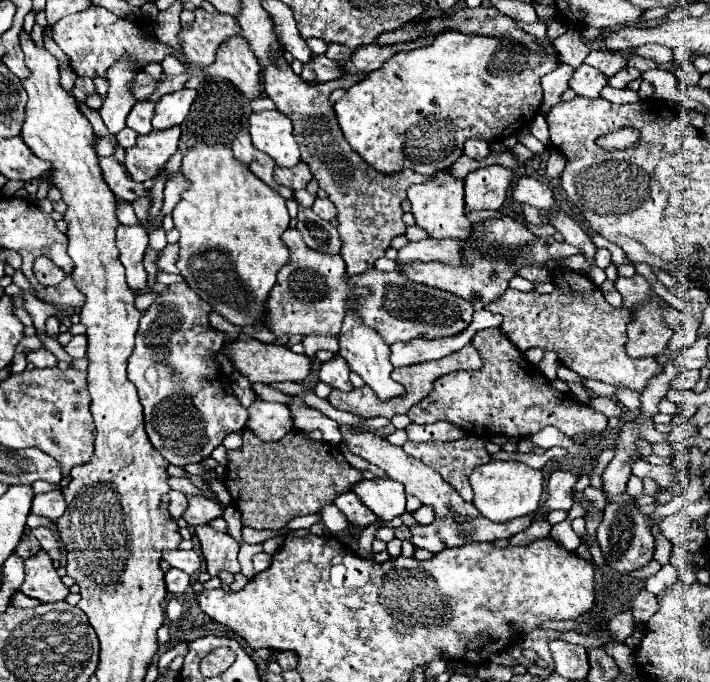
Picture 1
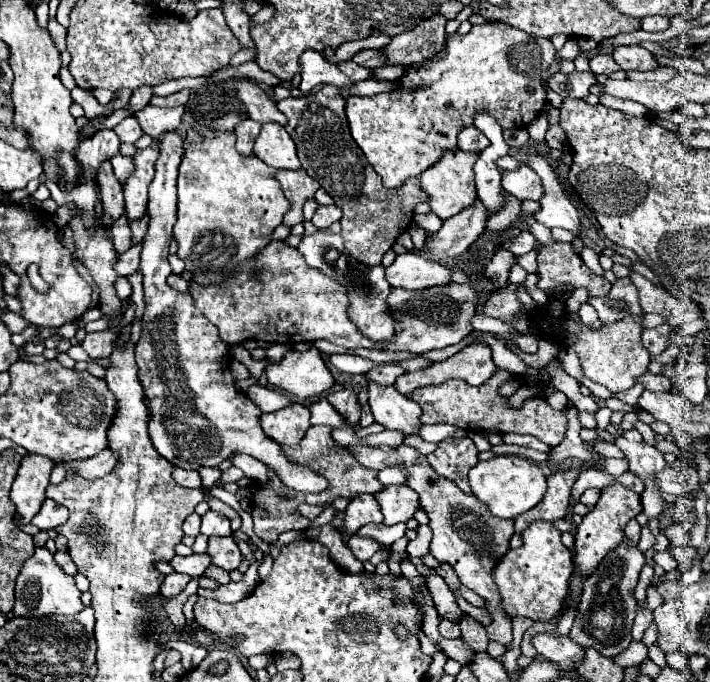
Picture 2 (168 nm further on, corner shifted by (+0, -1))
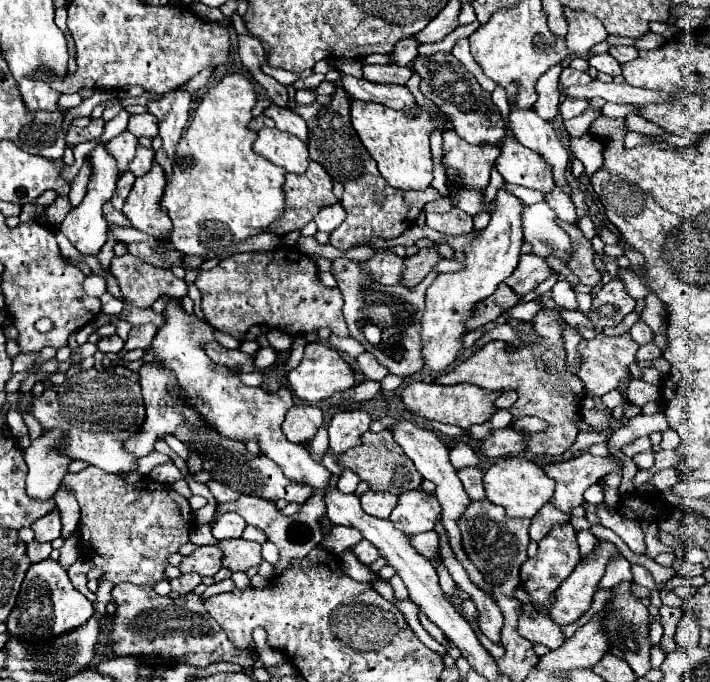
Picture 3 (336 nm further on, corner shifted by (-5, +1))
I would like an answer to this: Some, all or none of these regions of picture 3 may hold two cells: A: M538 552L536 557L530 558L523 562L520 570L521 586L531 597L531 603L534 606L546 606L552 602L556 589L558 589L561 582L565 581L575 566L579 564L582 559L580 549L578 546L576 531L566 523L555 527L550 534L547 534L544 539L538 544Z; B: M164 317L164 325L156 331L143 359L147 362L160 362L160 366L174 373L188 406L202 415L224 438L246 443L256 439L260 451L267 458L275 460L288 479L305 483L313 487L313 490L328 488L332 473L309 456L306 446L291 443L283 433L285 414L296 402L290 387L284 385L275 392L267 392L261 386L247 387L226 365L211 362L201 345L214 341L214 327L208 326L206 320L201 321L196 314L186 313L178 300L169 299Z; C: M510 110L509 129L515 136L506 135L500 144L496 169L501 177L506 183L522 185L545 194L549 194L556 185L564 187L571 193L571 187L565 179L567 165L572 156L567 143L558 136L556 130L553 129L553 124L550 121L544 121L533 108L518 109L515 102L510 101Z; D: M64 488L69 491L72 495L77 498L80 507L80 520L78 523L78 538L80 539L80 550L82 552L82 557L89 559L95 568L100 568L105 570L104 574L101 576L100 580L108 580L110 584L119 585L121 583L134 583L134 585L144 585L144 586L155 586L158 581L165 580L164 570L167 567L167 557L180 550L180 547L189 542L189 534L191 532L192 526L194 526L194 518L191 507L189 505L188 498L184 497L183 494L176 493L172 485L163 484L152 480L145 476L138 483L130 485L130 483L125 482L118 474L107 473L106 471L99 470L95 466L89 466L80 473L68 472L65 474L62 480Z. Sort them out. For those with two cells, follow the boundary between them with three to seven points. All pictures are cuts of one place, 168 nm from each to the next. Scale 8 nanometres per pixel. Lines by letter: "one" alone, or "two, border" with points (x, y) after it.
A: one
B: one
C: two, border (514, 138), (542, 156), (550, 167), (551, 177), (556, 184)
D: one

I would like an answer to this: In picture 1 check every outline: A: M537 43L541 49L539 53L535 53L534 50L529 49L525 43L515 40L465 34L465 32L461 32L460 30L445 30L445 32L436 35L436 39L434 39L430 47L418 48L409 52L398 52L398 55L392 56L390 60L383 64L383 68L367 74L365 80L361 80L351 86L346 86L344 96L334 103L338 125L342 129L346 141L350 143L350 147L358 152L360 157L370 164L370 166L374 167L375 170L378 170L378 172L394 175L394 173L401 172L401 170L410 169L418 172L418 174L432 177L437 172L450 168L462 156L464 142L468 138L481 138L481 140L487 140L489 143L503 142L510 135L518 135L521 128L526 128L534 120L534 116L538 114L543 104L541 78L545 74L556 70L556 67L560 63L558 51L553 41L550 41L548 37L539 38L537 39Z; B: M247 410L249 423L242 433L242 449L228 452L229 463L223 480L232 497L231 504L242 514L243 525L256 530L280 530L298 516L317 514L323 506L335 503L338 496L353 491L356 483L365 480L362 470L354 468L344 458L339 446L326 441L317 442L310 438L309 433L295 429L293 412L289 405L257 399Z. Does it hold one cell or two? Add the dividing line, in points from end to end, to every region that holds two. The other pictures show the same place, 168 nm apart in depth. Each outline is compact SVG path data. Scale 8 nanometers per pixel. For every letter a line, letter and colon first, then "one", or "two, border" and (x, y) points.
A: one
B: two, border (246, 427), (266, 441), (276, 441), (288, 431), (295, 429)

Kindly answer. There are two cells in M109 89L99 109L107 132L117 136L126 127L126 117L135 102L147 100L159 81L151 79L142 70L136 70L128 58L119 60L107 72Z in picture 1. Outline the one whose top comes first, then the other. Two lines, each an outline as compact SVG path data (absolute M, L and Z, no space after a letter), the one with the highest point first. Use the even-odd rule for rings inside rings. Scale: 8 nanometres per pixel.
M128 58L119 60L119 63L113 65L107 72L109 89L107 96L103 99L99 114L111 136L117 136L126 127L126 117L136 102L128 94L128 89L134 82L136 74L138 70L132 66L131 62L128 62Z
M138 70L138 74L134 77L134 82L132 82L131 87L128 89L128 94L136 102L141 102L142 100L147 100L148 96L155 91L155 88L159 84L159 81L151 79L150 75L146 75L146 72Z

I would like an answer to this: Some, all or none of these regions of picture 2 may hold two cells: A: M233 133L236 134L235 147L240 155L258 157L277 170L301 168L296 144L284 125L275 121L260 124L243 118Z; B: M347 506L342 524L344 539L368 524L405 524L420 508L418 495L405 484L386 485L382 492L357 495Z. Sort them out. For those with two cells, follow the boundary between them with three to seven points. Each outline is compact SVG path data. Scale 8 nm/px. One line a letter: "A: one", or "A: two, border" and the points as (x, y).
A: two, border (261, 124), (252, 146), (253, 155)
B: two, border (375, 494), (374, 498), (380, 509), (383, 521)

